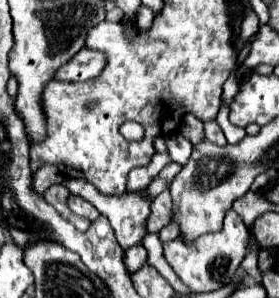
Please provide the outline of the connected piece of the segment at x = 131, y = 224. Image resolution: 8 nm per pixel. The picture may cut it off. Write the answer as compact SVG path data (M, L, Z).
M65 180L63 182L69 192L85 198L91 202L103 216L109 218L117 242L123 250L127 250L133 244L139 244L145 236L143 220L149 216L149 206L153 198L145 196L143 190L137 192L125 192L121 196L105 196L95 186L83 182L83 180Z

